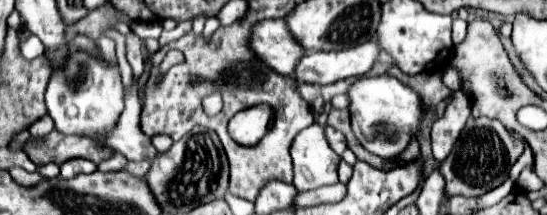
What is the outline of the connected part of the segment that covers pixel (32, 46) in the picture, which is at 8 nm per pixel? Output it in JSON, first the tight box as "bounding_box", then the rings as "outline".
{"bounding_box":[20,35,44,59],"outline":[[[32,35],[30,39],[26,39],[26,41],[20,45],[20,51],[22,51],[22,55],[24,55],[26,59],[34,59],[44,53],[44,45],[38,41],[38,37]]]}

